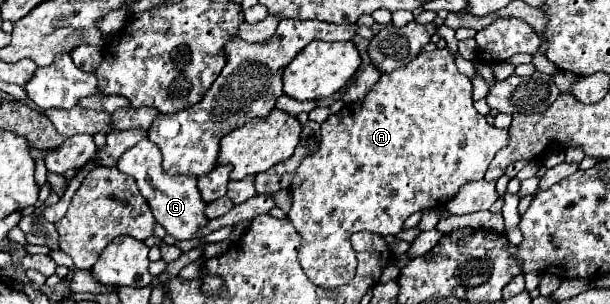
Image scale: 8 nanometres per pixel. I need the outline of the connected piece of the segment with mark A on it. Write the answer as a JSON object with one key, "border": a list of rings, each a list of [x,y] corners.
{"border":[[[447,48],[443,50],[433,50],[433,52],[423,52],[419,54],[415,60],[411,60],[407,66],[403,68],[397,68],[389,74],[383,74],[379,78],[379,82],[367,92],[367,96],[361,100],[361,102],[351,102],[351,104],[345,104],[337,114],[329,116],[323,124],[321,124],[321,136],[319,136],[319,150],[317,152],[311,152],[309,156],[305,156],[295,172],[295,178],[293,178],[291,188],[291,196],[293,196],[293,206],[287,214],[287,218],[291,220],[291,224],[295,226],[295,230],[299,232],[301,236],[301,248],[299,248],[299,262],[301,262],[301,268],[303,272],[309,276],[309,280],[317,286],[323,286],[323,288],[335,288],[335,286],[341,286],[341,284],[347,284],[353,276],[355,276],[355,266],[353,262],[355,260],[355,252],[351,250],[351,234],[353,232],[359,232],[359,230],[367,230],[367,232],[375,232],[375,234],[397,234],[399,230],[403,230],[403,222],[415,214],[415,212],[421,212],[421,210],[431,210],[431,208],[437,208],[437,206],[443,206],[447,200],[451,200],[457,190],[467,184],[467,182],[473,182],[473,180],[481,180],[485,176],[485,170],[489,166],[489,162],[493,160],[493,156],[507,146],[509,142],[509,132],[507,130],[501,130],[501,128],[495,128],[491,124],[487,124],[485,116],[481,116],[475,108],[473,108],[473,100],[471,100],[471,80],[467,76],[463,76],[457,66],[455,66],[455,60],[453,56],[447,52]]]}

